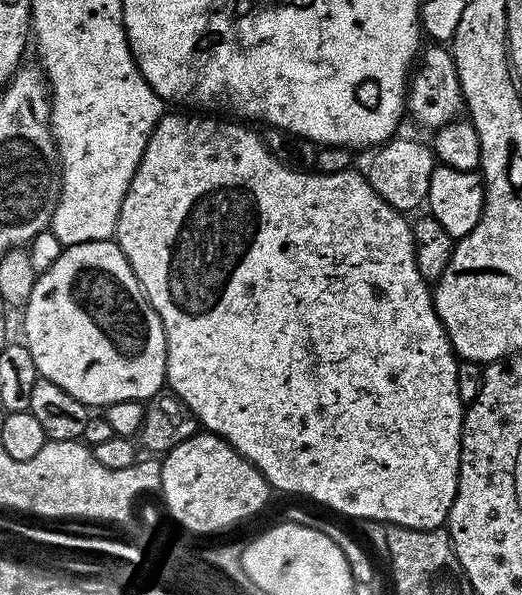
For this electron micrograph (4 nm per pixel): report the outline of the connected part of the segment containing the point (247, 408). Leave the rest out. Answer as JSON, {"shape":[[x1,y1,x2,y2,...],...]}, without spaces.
{"shape":[[182,113,186,115,163,114,160,122,154,126,152,137,144,149,144,157,132,177,132,185,128,185,128,193,120,205,120,217,118,218,118,230,116,242,118,248,128,257,132,269,136,273,138,282,142,285,142,291,146,294,146,300,156,309,156,313,162,322,162,328,166,334,166,383,169,390,177,395,178,399,193,412,199,424,211,435,221,435,245,457,258,472,263,475,275,492,287,491,290,495,307,495,342,515,351,515,354,519,379,519,382,525,396,527,414,527,417,531,433,532,447,522,450,518,452,501,456,497,458,488,458,470,460,469,460,445,462,444,462,417,464,404,460,401,460,393,456,389,456,373,459,360,450,345,450,339,446,336,444,325,434,308,434,296,431,284,420,273,418,268,418,253,414,241,414,229,409,219,403,212,396,210,388,201,384,201,372,189,372,185,366,180,365,174,356,173,357,170,341,171,331,175,315,173,310,169,299,169,297,166,285,167,272,152,266,148,266,143,253,131,253,126,243,125,238,121,222,119,205,119,202,113]]}

